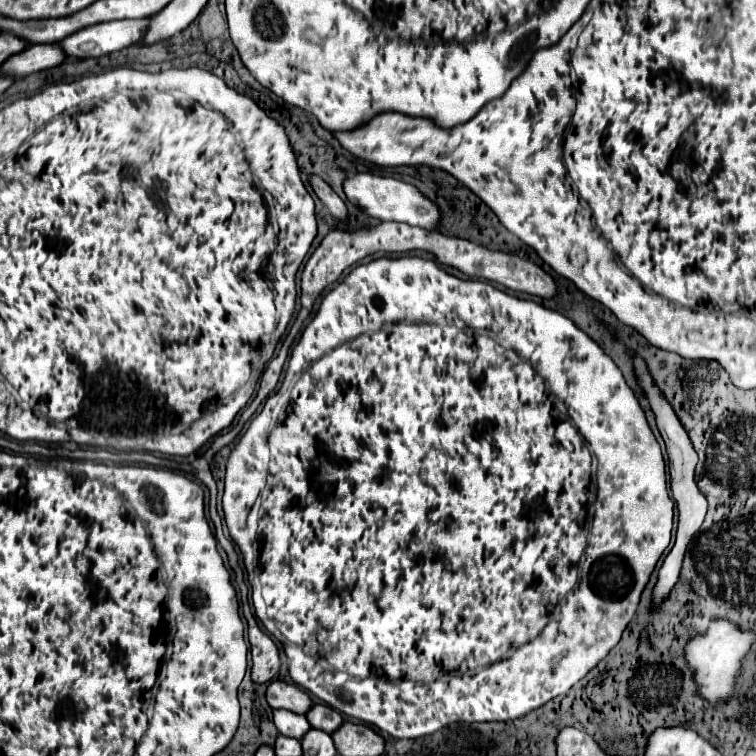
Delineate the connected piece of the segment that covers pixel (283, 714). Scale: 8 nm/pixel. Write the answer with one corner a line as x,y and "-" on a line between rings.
274,711
274,723
280,735
288,735
298,741
312,729
304,715
290,715
290,711

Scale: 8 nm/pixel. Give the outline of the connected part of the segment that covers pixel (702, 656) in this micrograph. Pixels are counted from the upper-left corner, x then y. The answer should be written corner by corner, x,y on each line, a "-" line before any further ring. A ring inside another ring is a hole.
726,619
712,621
708,635
698,635
686,645
686,659
694,669
694,681
698,683
700,695
712,705
726,701
734,693
734,681
740,673
740,659
748,653
754,635
750,631
740,631

